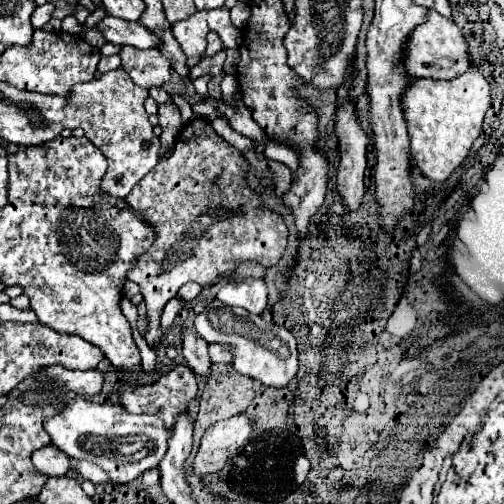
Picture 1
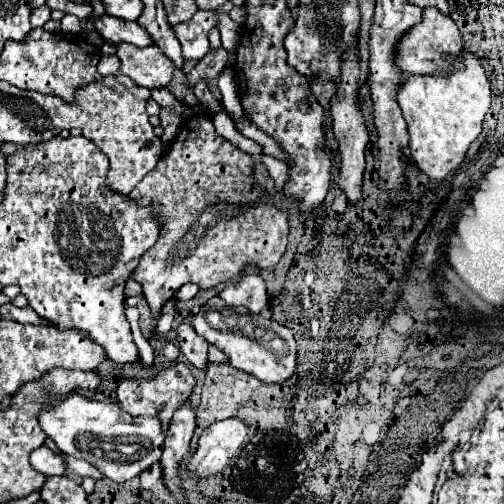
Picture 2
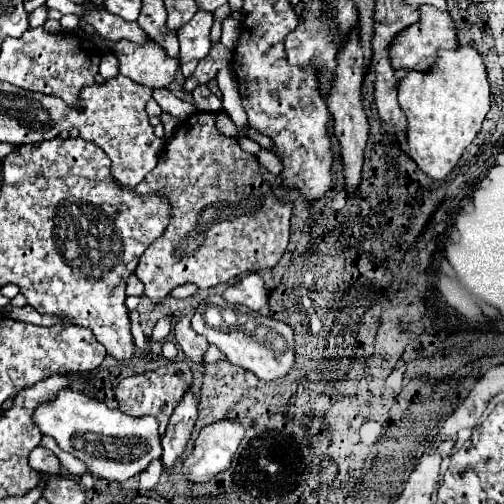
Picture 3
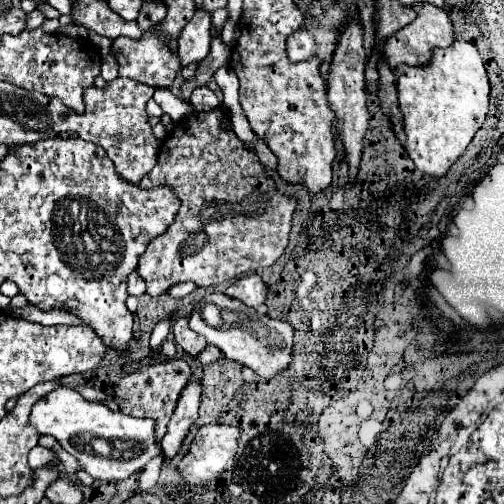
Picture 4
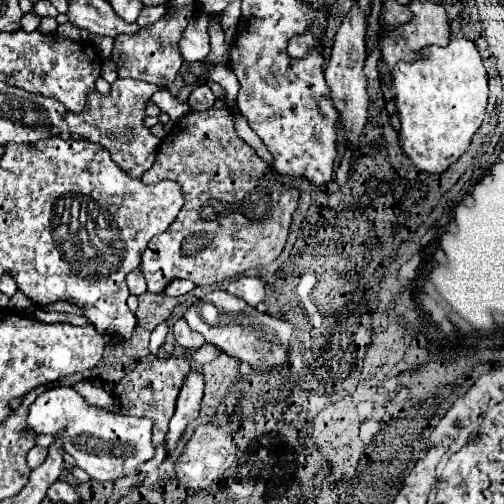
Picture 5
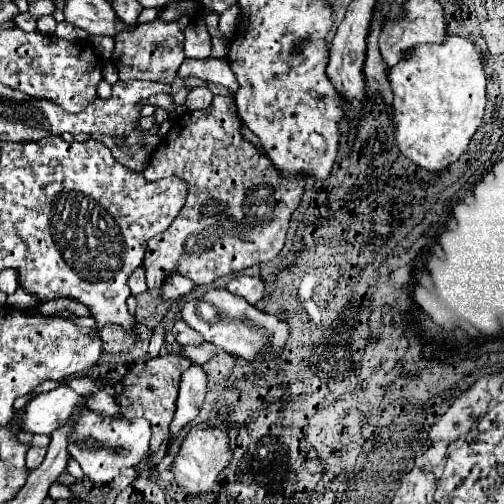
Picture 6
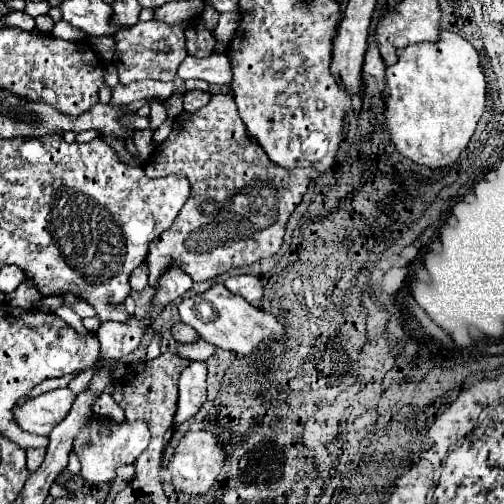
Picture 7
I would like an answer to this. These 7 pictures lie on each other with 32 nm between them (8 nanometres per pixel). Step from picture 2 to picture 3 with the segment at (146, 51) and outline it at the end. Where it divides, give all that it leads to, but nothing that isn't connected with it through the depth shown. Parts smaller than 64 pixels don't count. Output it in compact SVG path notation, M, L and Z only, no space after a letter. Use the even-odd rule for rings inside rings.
M148 36L148 44L132 44L118 40L112 46L120 62L120 74L150 88L168 88L174 82L180 62L166 54L166 50Z

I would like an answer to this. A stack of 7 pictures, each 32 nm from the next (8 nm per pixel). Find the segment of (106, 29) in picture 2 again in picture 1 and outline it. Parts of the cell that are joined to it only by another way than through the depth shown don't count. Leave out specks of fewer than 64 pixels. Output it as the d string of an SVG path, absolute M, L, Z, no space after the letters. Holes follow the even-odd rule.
M104 16L98 22L98 30L112 44L130 44L134 48L158 48L160 40L146 30L140 22L126 22L114 16Z

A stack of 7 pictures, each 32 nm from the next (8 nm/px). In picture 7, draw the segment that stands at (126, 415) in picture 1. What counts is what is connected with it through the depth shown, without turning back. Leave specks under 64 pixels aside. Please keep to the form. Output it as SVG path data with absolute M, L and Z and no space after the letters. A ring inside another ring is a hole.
M58 388L36 398L28 398L24 404L14 406L12 414L22 430L48 436L66 418L74 398L72 390ZM126 422L126 424L114 424L114 432L108 436L108 438L100 438L98 434L100 430L100 424L96 428L88 428L88 424L80 430L78 438L74 440L74 452L78 454L80 458L80 464L82 464L82 478L88 482L88 484L104 484L104 482L112 482L114 476L116 476L116 468L120 466L126 466L126 464L134 464L136 458L140 456L140 452L146 450L148 446L148 440L150 440L150 430L144 422Z

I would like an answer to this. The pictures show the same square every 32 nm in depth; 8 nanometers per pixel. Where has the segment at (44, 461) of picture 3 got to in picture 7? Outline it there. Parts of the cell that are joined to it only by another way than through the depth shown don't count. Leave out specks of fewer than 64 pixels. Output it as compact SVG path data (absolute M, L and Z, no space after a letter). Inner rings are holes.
M30 448L26 450L26 454L28 454L28 470L36 472L36 468L40 468L40 464L44 462L46 448Z

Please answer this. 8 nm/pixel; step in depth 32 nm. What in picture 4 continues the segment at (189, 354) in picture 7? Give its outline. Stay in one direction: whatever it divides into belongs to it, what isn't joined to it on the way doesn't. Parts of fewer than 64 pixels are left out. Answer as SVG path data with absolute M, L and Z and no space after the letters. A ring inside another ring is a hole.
M211 345L207 346L198 356L197 360L202 364L206 365L214 362L214 360L218 360L218 358L222 358L222 352L216 348L216 346Z

